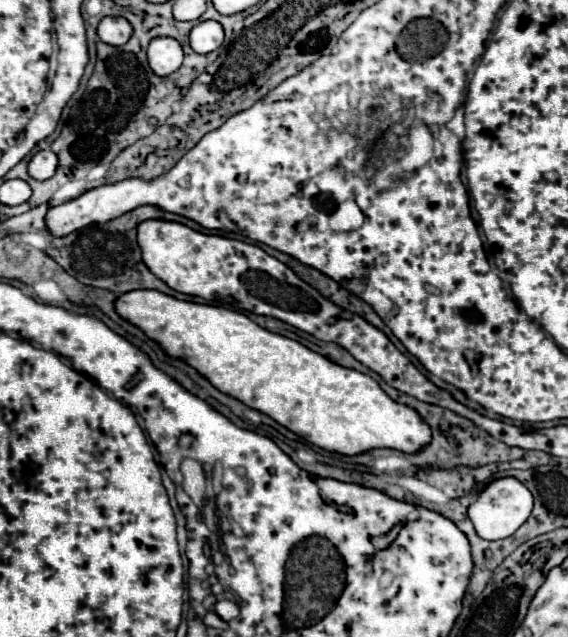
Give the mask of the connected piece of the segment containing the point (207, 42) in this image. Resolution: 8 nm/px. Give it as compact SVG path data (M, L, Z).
M204 20L196 24L190 32L190 46L198 54L208 54L216 50L224 40L224 28L216 20Z

